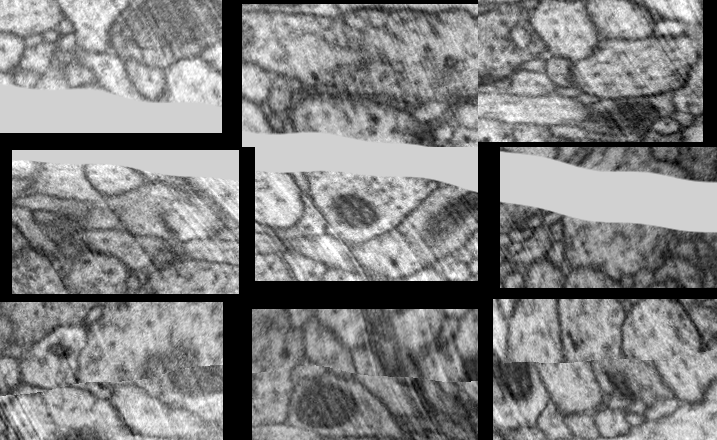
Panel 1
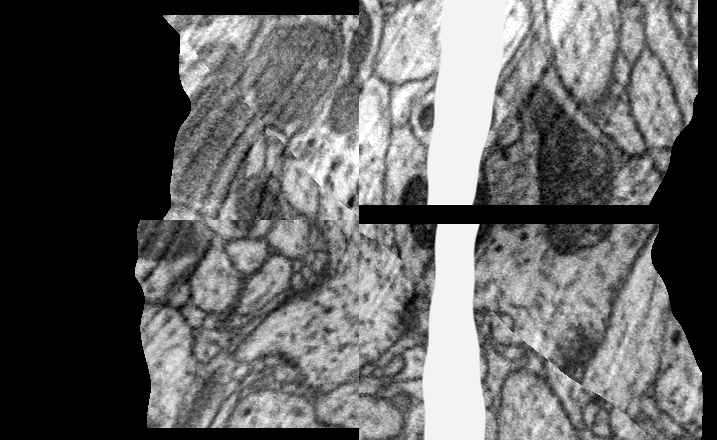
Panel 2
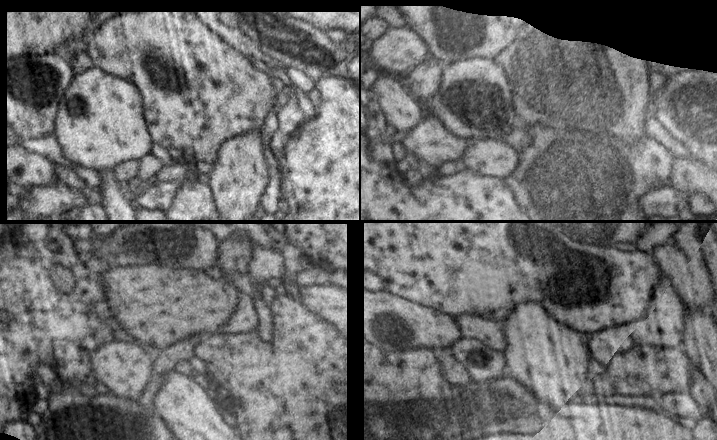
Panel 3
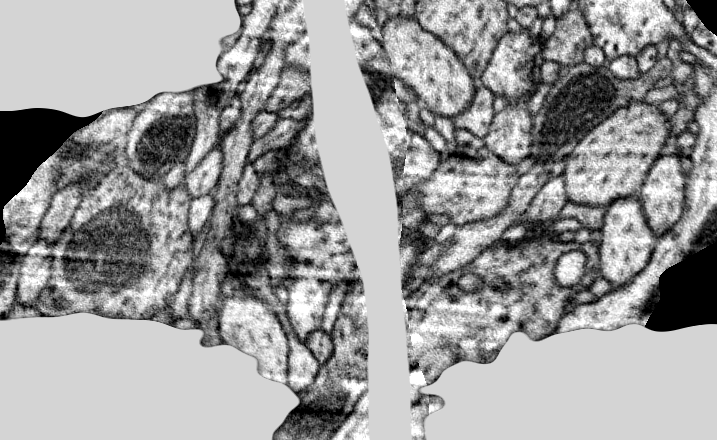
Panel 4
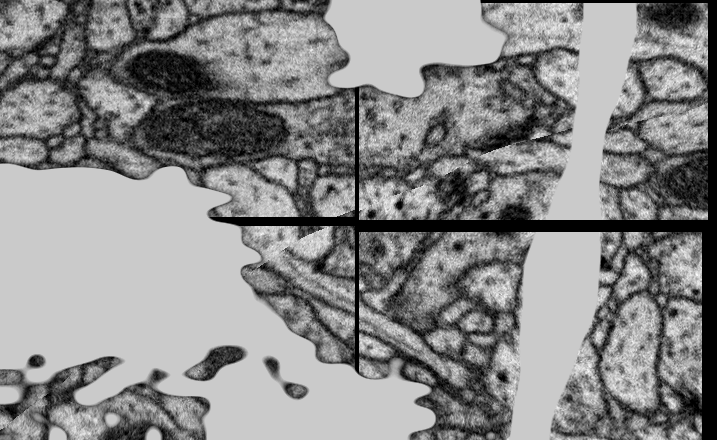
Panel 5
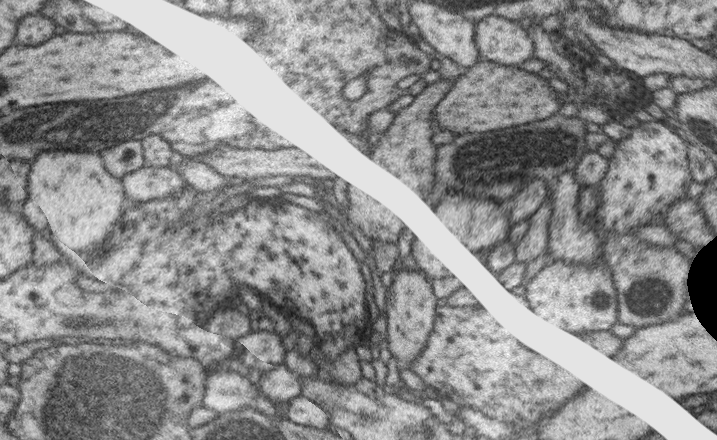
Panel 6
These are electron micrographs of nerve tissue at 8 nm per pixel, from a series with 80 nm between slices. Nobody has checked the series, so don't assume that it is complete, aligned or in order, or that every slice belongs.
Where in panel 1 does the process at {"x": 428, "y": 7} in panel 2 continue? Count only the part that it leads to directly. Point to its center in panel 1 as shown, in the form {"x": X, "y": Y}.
{"x": 263, "y": 192}

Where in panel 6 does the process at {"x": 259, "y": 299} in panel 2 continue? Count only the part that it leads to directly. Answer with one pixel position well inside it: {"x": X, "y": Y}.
{"x": 310, "y": 411}

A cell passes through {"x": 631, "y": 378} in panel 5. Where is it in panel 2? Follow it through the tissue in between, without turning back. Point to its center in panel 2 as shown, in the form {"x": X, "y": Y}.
{"x": 358, "y": 405}

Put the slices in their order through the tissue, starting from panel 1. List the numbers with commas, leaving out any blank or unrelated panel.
1, 5, 4, 6, 3, 2

